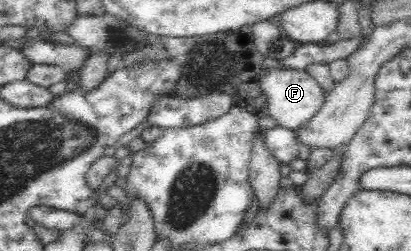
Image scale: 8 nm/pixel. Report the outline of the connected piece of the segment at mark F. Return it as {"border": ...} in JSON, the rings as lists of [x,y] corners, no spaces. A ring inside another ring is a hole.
{"border":[[[269,69],[265,76],[261,76],[261,87],[267,95],[269,115],[275,119],[278,126],[289,130],[303,128],[323,106],[325,89],[306,71],[306,69],[281,70]]]}

